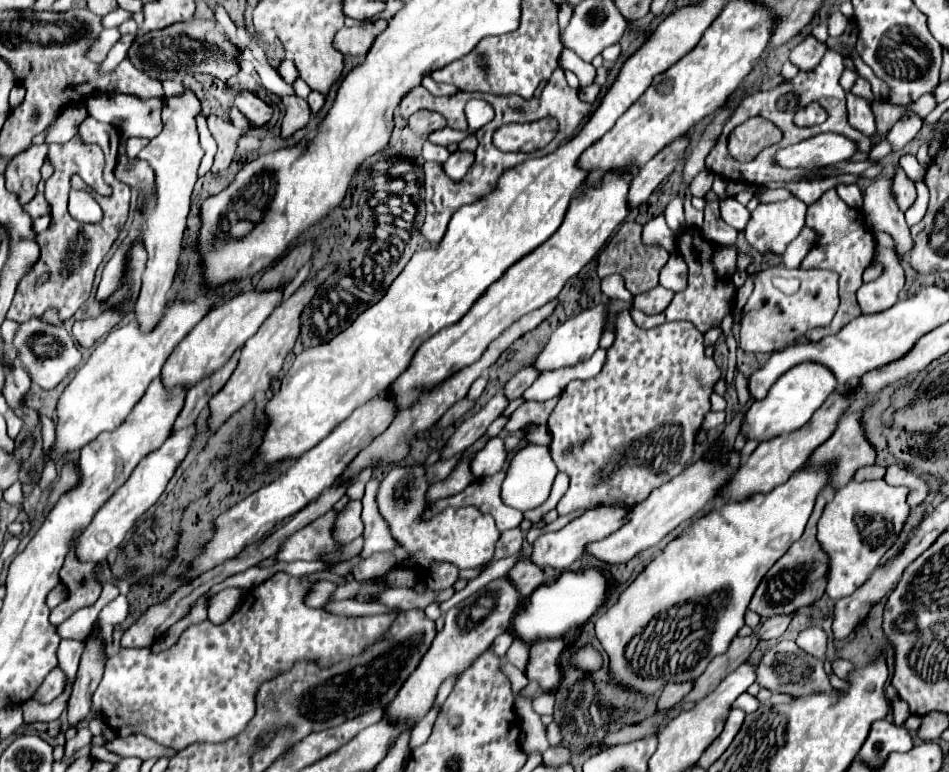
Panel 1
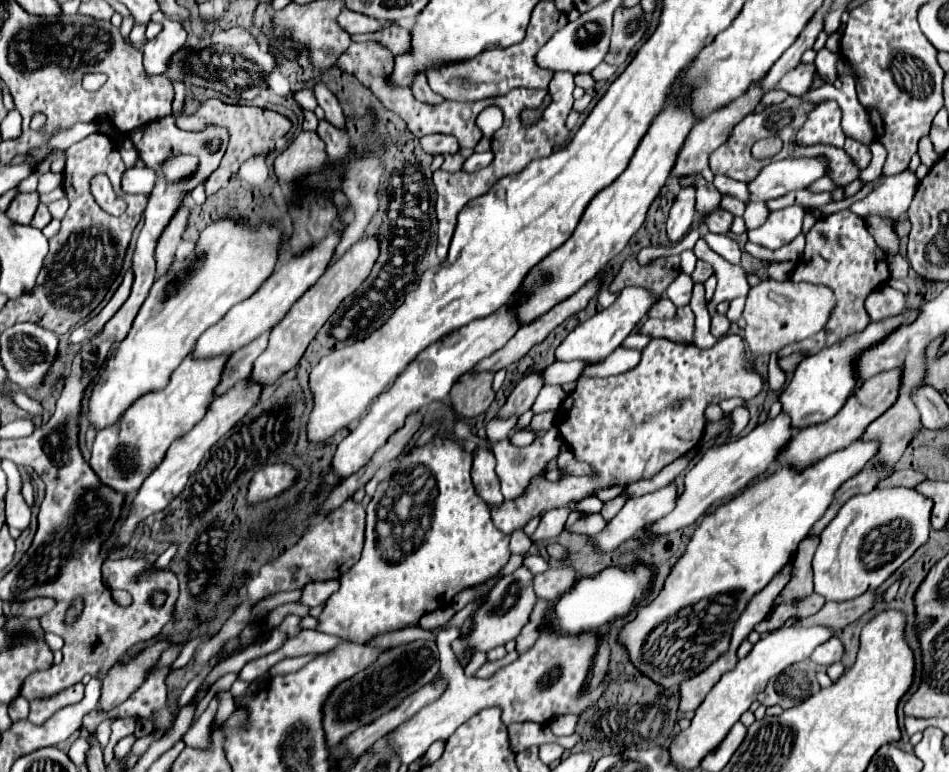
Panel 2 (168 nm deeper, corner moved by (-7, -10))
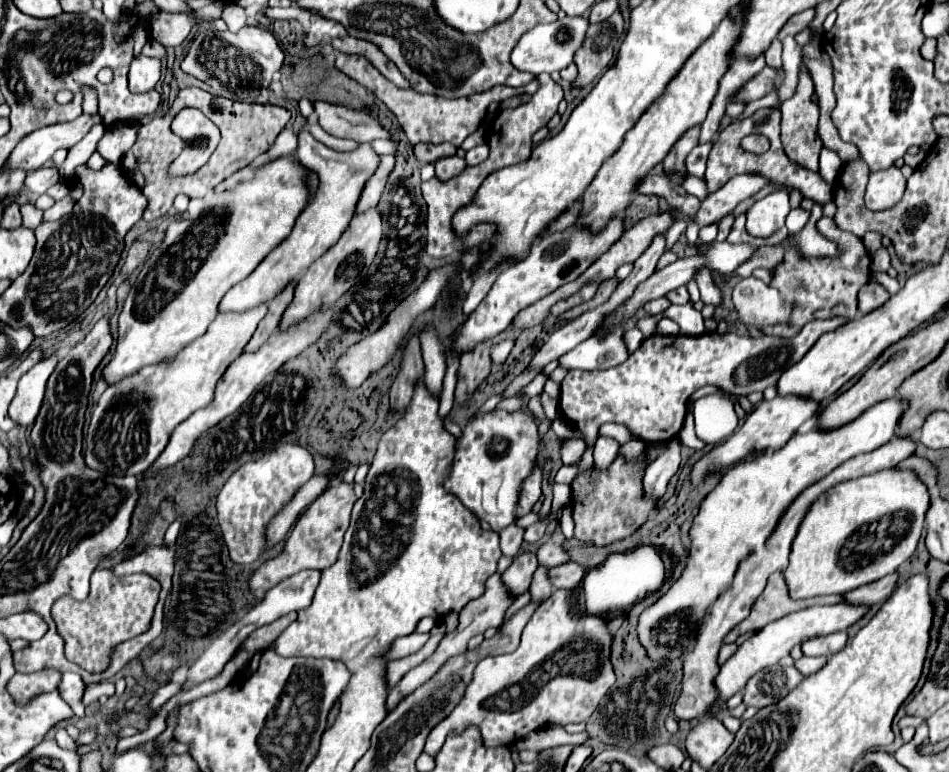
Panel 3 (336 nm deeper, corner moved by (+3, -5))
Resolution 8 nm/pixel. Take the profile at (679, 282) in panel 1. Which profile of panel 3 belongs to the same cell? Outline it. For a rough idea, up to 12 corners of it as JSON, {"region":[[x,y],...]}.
{"region":[[685,287],[669,291],[667,297],[675,305],[689,301],[689,291]]}

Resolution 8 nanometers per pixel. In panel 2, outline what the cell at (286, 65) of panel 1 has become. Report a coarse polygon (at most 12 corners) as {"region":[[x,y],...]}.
{"region":[[299,90],[295,100],[305,110],[315,110],[317,100],[311,90]]}

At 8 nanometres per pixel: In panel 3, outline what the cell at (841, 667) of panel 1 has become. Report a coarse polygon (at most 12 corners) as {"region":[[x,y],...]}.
{"region":[[801,657],[795,667],[813,675],[825,667],[827,657]]}

